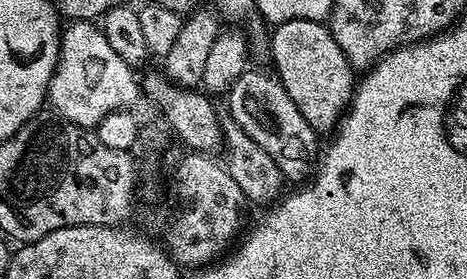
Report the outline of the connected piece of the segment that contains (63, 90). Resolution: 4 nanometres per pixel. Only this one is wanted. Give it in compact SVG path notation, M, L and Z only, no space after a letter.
M73 21L64 28L61 37L61 53L57 57L57 68L53 70L53 80L49 82L49 94L47 103L56 114L62 115L67 121L71 121L80 127L95 129L103 117L116 111L124 111L134 106L137 95L139 99L139 75L138 72L111 49L111 41L107 41L105 32L93 21Z

